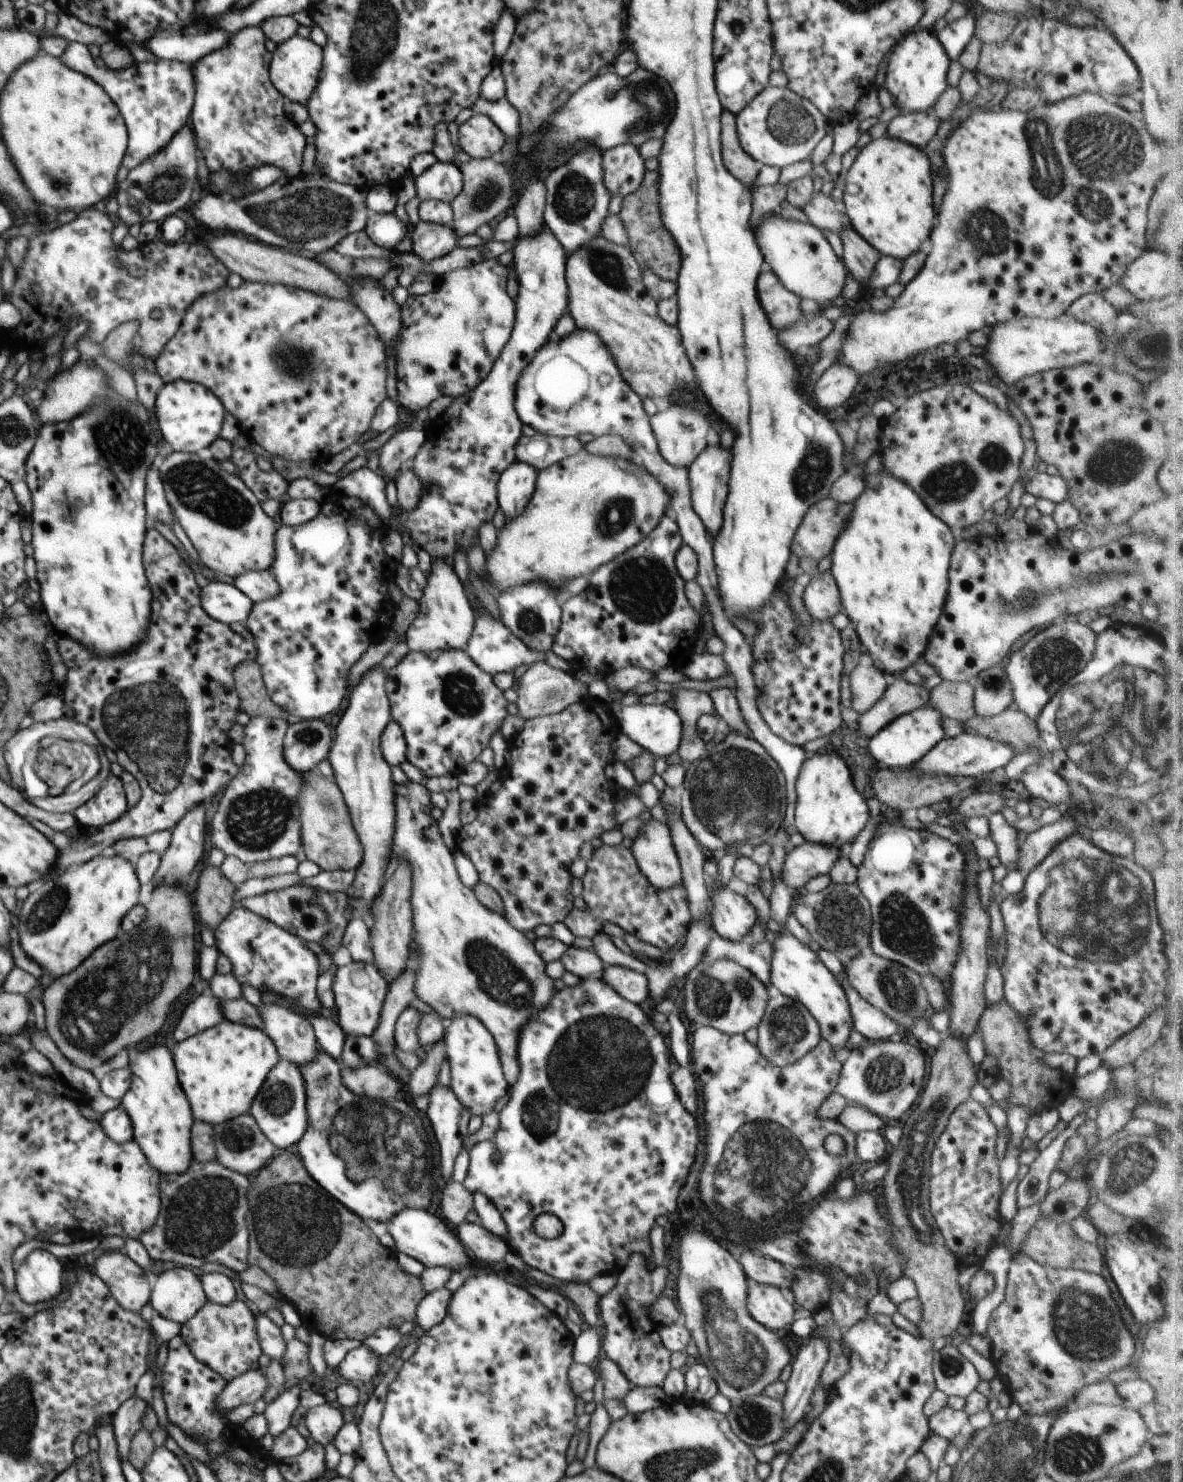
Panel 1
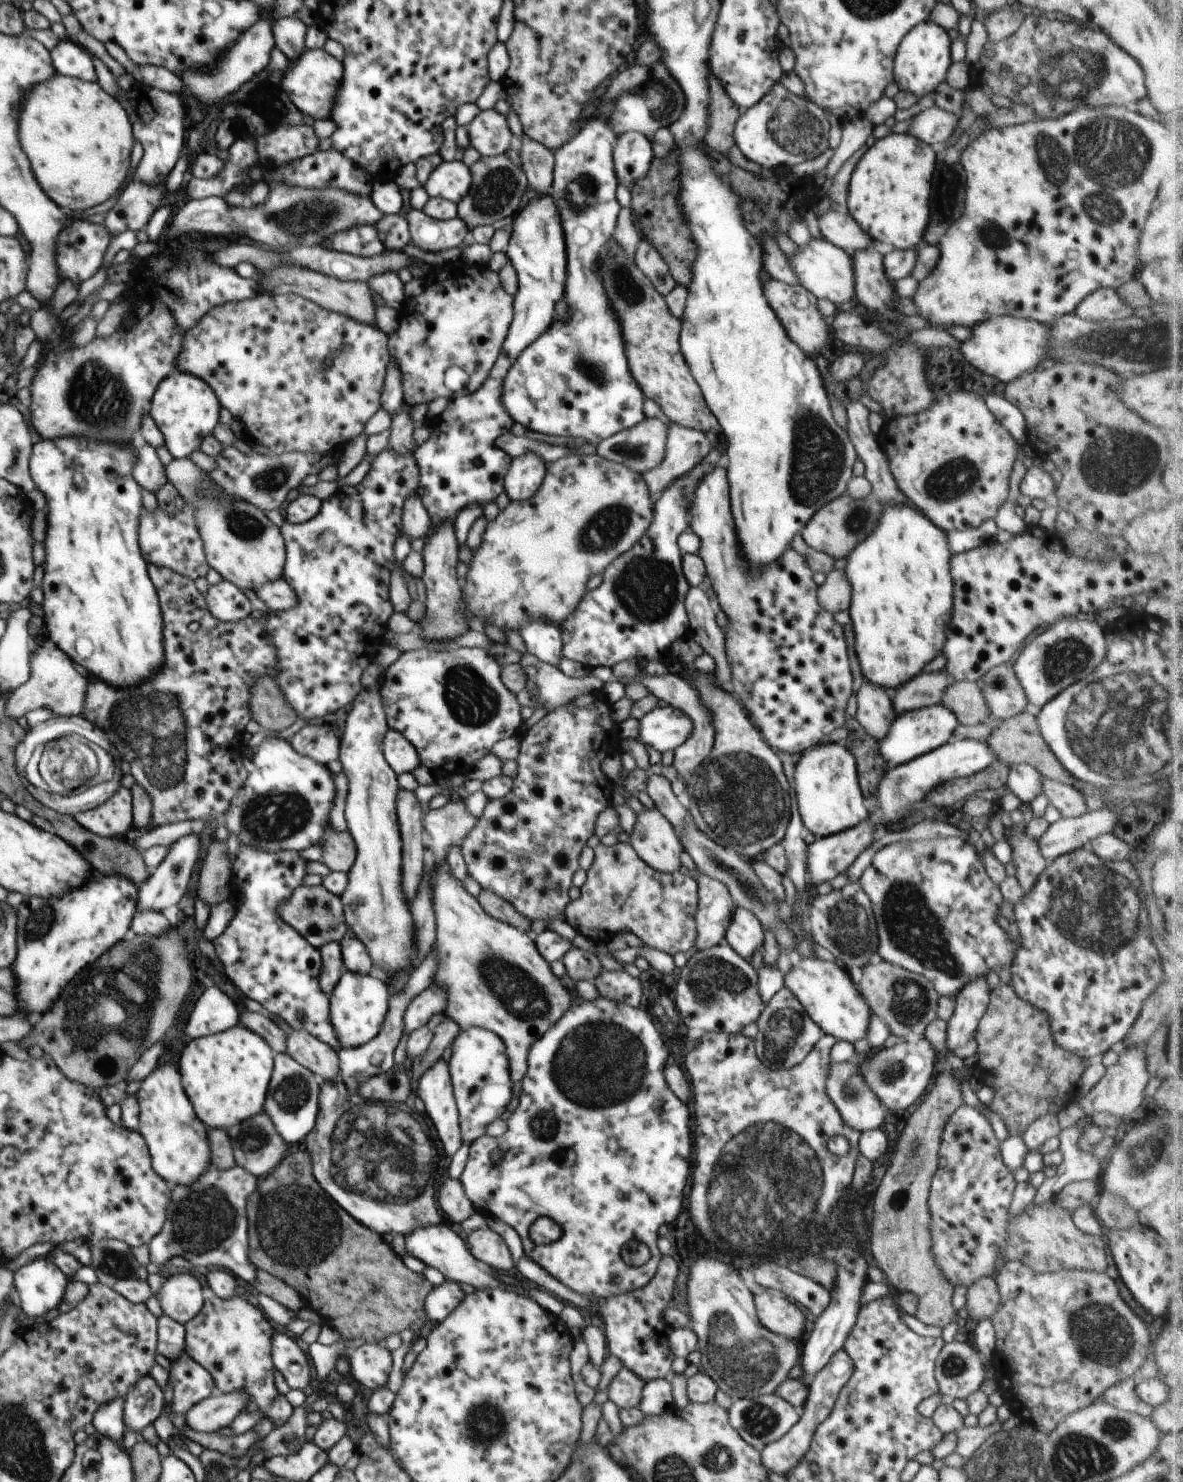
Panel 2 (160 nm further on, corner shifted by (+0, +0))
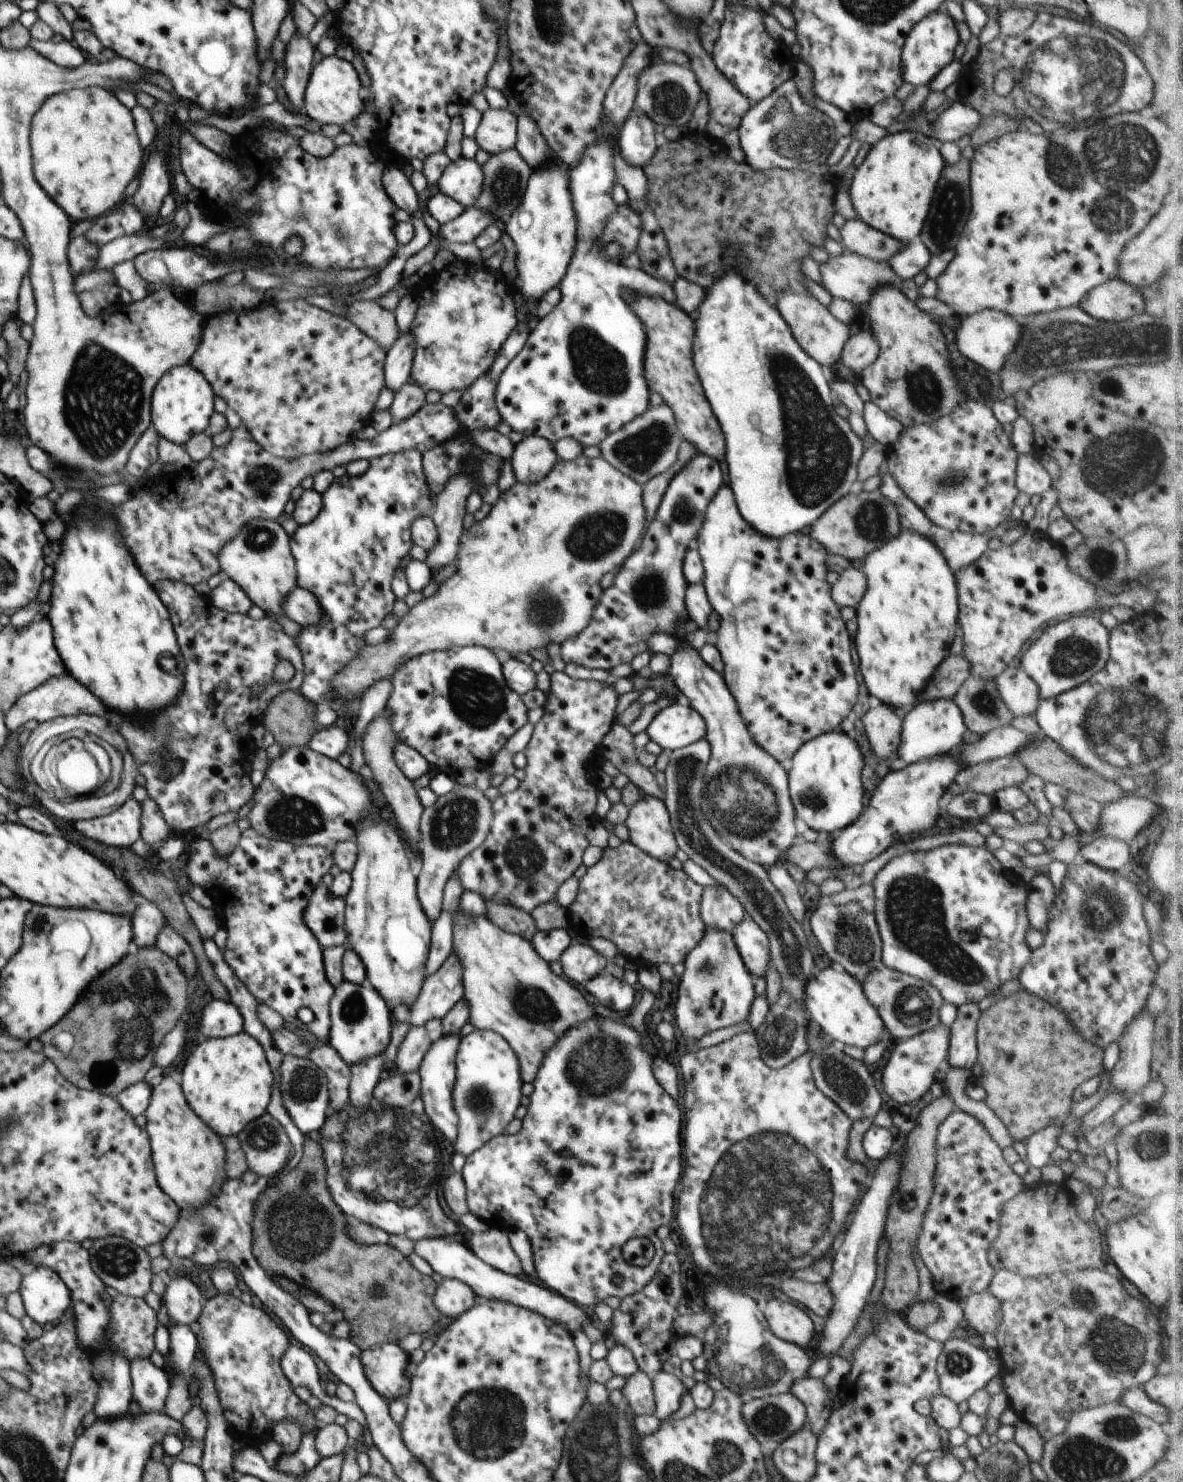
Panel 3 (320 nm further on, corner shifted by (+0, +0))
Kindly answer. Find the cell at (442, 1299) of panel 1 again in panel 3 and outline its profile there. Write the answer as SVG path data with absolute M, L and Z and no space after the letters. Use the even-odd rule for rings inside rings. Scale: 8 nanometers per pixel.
M443 1278L437 1286L434 1295L434 1304L442 1315L456 1319L464 1314L476 1302L475 1292L458 1279Z

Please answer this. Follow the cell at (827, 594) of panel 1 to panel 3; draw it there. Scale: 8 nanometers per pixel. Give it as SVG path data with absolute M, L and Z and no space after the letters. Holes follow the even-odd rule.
M849 567L842 572L837 582L831 586L831 597L840 608L852 606L856 609L866 589L867 578L864 571Z

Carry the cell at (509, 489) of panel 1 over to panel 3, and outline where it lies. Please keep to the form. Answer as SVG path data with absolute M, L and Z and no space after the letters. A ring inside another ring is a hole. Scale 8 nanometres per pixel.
M528 435L515 444L510 458L518 482L540 482L558 460L552 443L541 436Z

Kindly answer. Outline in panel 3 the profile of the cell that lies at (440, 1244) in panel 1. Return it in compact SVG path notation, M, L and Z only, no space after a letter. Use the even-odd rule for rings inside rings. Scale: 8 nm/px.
M427 1238L415 1241L415 1251L420 1258L423 1258L433 1268L433 1272L438 1272L443 1278L458 1279L468 1284L468 1286L478 1294L491 1301L507 1302L549 1318L552 1322L563 1326L571 1334L577 1330L583 1331L583 1326L590 1323L586 1312L579 1308L576 1303L569 1302L561 1294L552 1289L528 1282L524 1278L509 1275L482 1259L479 1259L460 1238Z

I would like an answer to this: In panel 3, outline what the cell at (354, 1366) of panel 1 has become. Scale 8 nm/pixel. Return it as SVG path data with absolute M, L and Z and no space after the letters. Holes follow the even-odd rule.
M382 1343L371 1345L368 1350L362 1351L361 1361L367 1379L371 1382L371 1385L378 1394L381 1394L389 1401L396 1398L406 1398L410 1392L411 1378L406 1377L404 1371L410 1364L410 1356L400 1344Z

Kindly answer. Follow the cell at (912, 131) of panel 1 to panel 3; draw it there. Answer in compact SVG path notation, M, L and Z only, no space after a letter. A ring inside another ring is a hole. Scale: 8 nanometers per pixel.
M958 100L932 123L930 136L938 144L957 142L962 136L971 135L980 126L981 118L975 108Z

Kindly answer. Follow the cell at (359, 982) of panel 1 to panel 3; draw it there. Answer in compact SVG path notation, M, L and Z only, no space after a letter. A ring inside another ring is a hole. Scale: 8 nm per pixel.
M344 981L335 988L329 1004L331 1029L329 1044L349 1066L382 1055L391 1041L391 1010L378 991L366 984L354 985Z

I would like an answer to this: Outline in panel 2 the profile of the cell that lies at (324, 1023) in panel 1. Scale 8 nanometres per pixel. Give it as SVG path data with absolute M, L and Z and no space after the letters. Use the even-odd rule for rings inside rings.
M241 844L231 861L231 871L242 880L244 902L226 930L212 941L225 976L242 995L259 1002L269 1015L277 1014L296 1031L305 1030L338 1051L341 1046L330 1018L329 996L319 983L321 952L284 922L277 911L303 885L309 862L291 850L270 852ZM298 1012L304 1012L306 1018L299 1020Z

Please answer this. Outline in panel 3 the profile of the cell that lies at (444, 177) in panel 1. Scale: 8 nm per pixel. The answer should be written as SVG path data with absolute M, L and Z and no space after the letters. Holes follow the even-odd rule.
M461 156L444 169L438 183L440 192L469 208L483 193L484 181L483 166Z

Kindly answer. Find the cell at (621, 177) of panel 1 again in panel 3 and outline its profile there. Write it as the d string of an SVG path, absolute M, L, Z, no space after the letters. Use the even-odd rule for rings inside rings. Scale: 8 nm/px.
M633 109L622 124L617 140L618 152L627 163L643 167L654 156L658 146L654 139L655 122Z

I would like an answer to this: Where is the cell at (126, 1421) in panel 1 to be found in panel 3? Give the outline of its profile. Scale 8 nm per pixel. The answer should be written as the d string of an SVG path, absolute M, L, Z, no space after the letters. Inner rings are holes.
M148 1357L129 1362L133 1382L133 1397L144 1412L164 1411L170 1390L169 1376L165 1369L157 1367Z

